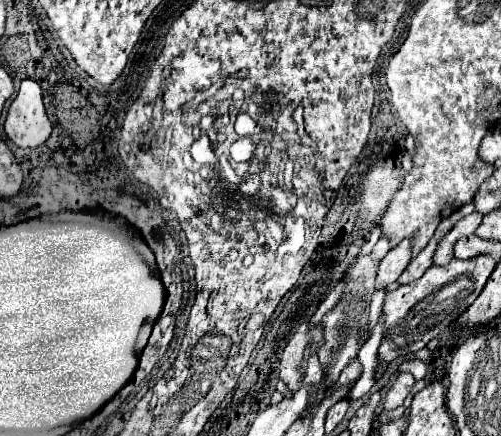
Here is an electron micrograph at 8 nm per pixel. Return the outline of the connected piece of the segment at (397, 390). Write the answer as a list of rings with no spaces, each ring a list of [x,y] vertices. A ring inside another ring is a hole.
[[[399,373],[397,379],[391,383],[387,395],[385,395],[385,403],[383,403],[385,411],[393,411],[395,407],[403,405],[405,397],[411,393],[413,385],[415,385],[415,379],[411,373]]]

